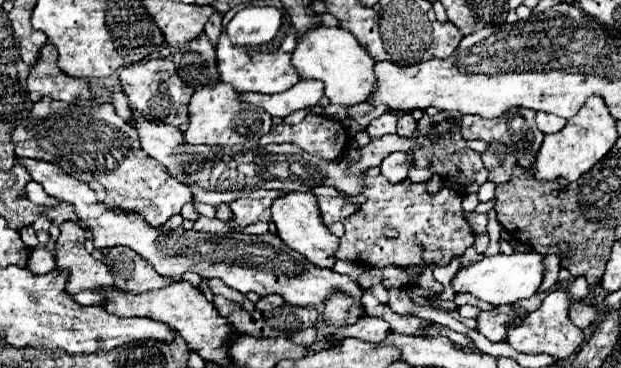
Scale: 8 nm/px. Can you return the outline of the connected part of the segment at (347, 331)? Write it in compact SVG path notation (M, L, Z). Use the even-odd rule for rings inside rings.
M363 317L355 325L349 325L345 329L337 329L337 337L341 337L341 339L357 337L357 339L363 339L363 341L379 343L379 341L383 341L387 337L387 331L389 331L389 323L385 319Z

